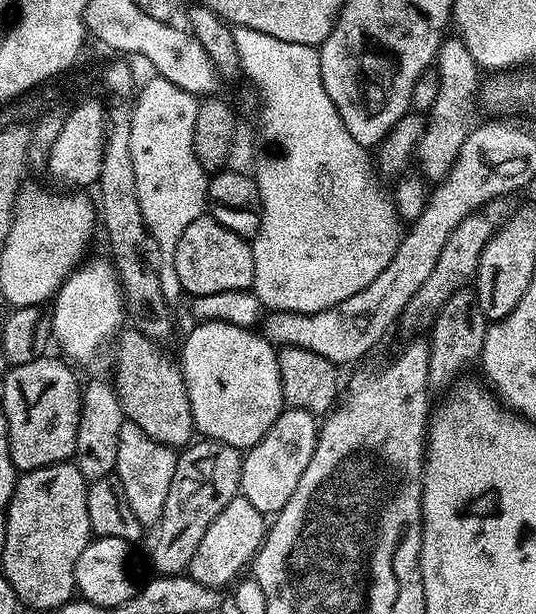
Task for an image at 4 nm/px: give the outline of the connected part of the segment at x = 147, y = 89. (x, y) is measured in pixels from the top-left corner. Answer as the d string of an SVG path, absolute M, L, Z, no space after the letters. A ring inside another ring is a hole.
M154 76L139 89L135 99L131 120L130 156L133 157L134 176L137 177L138 204L142 211L144 226L149 232L153 245L158 250L156 275L162 289L163 298L169 304L183 297L178 270L174 267L174 254L177 251L182 233L194 222L203 217L207 209L208 179L206 170L198 164L193 152L194 123L199 106L199 99L185 90L178 88L165 78Z

